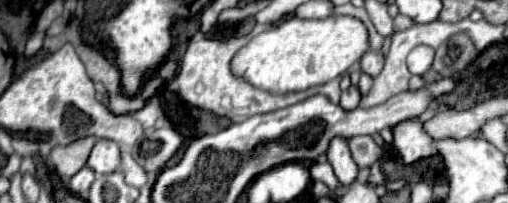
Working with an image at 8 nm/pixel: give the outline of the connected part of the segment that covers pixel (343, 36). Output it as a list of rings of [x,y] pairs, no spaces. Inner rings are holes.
[[[293,16],[257,34],[249,44],[239,48],[231,60],[231,72],[271,94],[301,92],[341,76],[367,50],[367,30],[357,18],[329,16],[323,20],[305,20]]]

